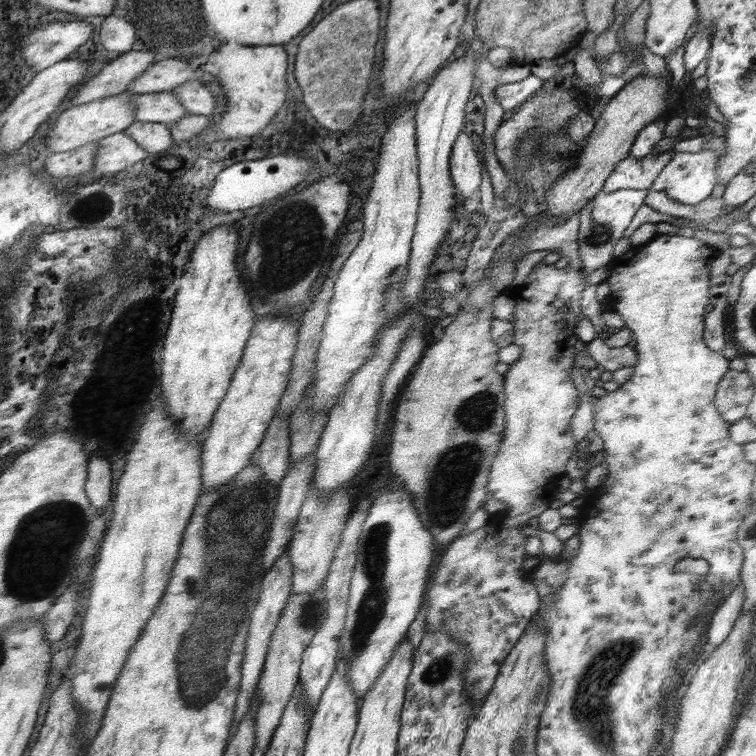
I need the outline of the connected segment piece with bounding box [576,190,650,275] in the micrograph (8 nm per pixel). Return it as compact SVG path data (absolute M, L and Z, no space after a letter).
M618 191L601 192L590 200L590 204L582 207L577 212L579 220L578 244L579 255L583 262L582 272L592 273L597 269L608 266L613 260L612 249L622 239L622 234L630 224L634 214L640 206L644 205L649 196L648 191Z

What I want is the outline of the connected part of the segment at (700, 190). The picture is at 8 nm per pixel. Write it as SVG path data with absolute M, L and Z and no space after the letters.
M678 142L672 144L672 160L658 175L652 184L653 191L666 192L667 198L672 198L676 202L684 205L696 205L710 198L712 191L719 182L716 172L716 165L720 155L714 150L702 150L694 153L678 153Z

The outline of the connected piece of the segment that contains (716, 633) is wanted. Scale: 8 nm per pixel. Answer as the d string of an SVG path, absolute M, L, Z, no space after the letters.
M740 580L732 594L728 596L728 599L724 600L724 604L712 615L707 632L707 651L726 640L742 612L744 597L745 592Z

